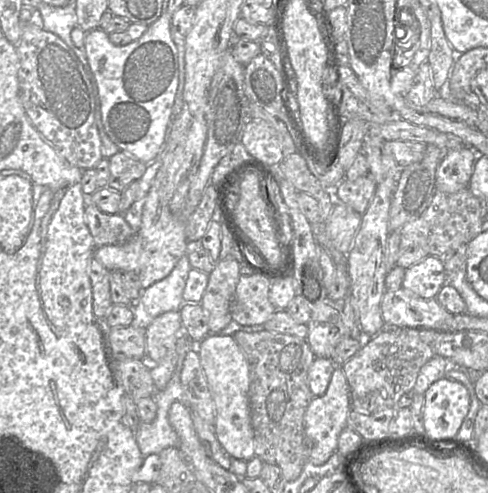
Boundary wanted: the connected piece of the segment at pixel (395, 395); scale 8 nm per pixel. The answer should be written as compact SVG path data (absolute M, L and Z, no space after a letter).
M384 328L373 336L342 369L346 375L352 409L371 414L393 407L400 397L412 390L422 366L435 353L419 334L419 328Z

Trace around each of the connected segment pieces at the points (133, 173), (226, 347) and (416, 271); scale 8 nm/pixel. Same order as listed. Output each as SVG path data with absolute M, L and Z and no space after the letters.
M118 152L103 159L96 167L108 168L109 176L105 188L123 191L144 175L147 166L148 163L144 163L124 152Z
M209 334L195 348L215 402L214 431L225 453L233 459L249 461L255 457L254 430L249 402L248 361L232 335Z
M428 256L405 270L402 287L422 298L435 298L448 283L448 274L441 257Z

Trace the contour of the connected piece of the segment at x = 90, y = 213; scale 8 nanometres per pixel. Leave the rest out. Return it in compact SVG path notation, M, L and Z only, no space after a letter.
M88 204L84 215L96 248L123 244L136 236L136 230L121 214L104 213L94 204Z

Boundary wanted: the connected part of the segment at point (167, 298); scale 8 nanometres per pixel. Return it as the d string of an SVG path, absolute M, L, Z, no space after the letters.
M183 256L169 275L144 289L134 304L126 305L133 308L134 318L131 326L146 328L157 316L169 311L178 311L184 303L183 291L191 270L192 267L187 257Z

